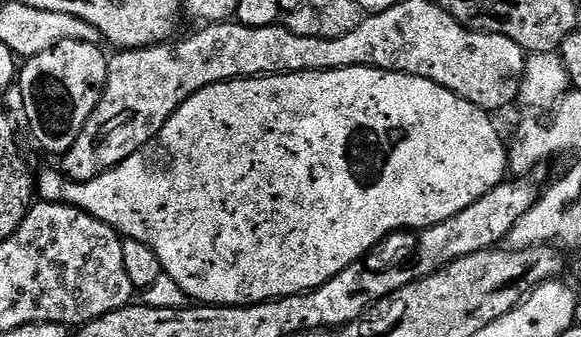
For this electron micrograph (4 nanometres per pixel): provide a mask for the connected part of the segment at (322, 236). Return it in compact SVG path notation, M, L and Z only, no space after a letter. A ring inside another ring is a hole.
M354 66L353 68L341 68L340 70L310 70L309 72L293 72L292 74L268 74L257 78L234 78L231 82L218 82L212 86L206 86L198 90L193 96L189 96L189 100L181 103L171 113L169 120L165 120L165 124L161 128L161 132L157 132L157 136L149 139L140 150L133 152L133 156L129 156L122 164L114 166L111 170L106 170L104 174L93 180L73 182L60 173L58 169L55 169L56 171L42 171L40 169L37 174L37 194L42 201L65 202L68 206L75 206L79 210L84 210L89 216L112 226L124 239L149 244L149 248L153 248L153 252L157 252L157 260L161 260L164 275L168 279L171 277L191 297L188 299L209 306L252 306L258 302L271 302L274 298L284 298L285 296L304 294L310 290L316 290L321 284L333 280L333 276L337 276L337 272L349 268L355 262L366 259L368 257L366 254L386 234L391 234L394 230L403 230L406 226L412 232L418 232L429 226L436 226L441 224L441 220L449 220L449 216L457 216L457 212L461 212L472 206L477 200L481 200L481 196L485 196L485 192L489 192L495 186L498 186L509 174L509 146L505 138L503 142L503 138L499 135L499 130L495 127L495 122L491 118L494 117L488 111L482 110L477 104L469 104L469 100L449 92L449 88L445 88L441 84L433 84L433 80L425 80L421 76L413 76L412 74L398 74L392 70L378 70L372 66Z

